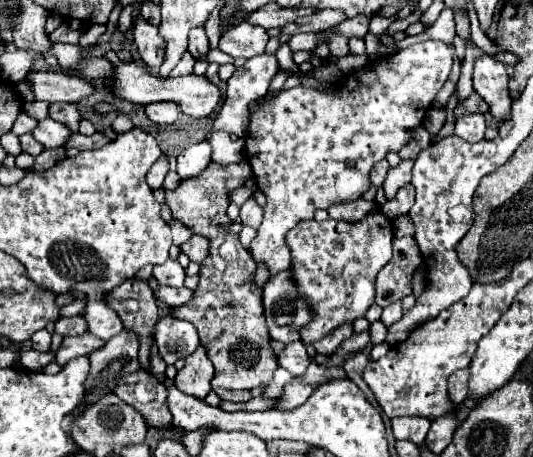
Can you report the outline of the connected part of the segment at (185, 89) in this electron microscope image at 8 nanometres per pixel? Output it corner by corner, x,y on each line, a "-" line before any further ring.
112,54
114,60
114,82
112,82
112,92
114,96
128,100
128,102
138,102
138,104
152,104
152,102
176,102
180,106
180,110
188,116
194,118
204,118
216,112
216,108
220,106
220,102
224,102
224,96
220,94
218,86
212,84
206,76
196,76
196,74
188,74
188,76
180,76
180,78
160,78
160,76
152,76
144,66
140,64
122,64
116,54

